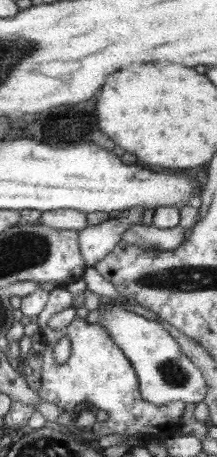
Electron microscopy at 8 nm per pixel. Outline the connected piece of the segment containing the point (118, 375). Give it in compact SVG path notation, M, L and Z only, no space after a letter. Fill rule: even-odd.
M55 287L51 290L48 296L43 312L40 312L34 320L40 326L40 334L45 338L46 349L44 353L44 363L40 371L41 388L38 390L38 395L46 402L55 404L62 408L64 412L71 413L73 408L83 402L90 402L99 410L103 410L109 414L109 420L105 422L95 422L90 431L84 436L99 438L104 435L123 435L123 437L139 437L147 439L161 439L166 434L171 434L178 431L178 426L183 417L186 404L182 401L174 401L164 406L155 406L153 403L146 402L139 394L139 387L137 386L137 371L133 367L133 363L126 357L121 347L117 345L113 338L110 337L109 331L100 323L88 323L82 317L76 316L73 321L60 330L54 330L47 325L47 321L57 314L72 306L73 298L71 293L63 287ZM63 337L67 337L71 343L71 352L69 358L63 363L59 364L56 358L50 355L50 349L53 348Z

